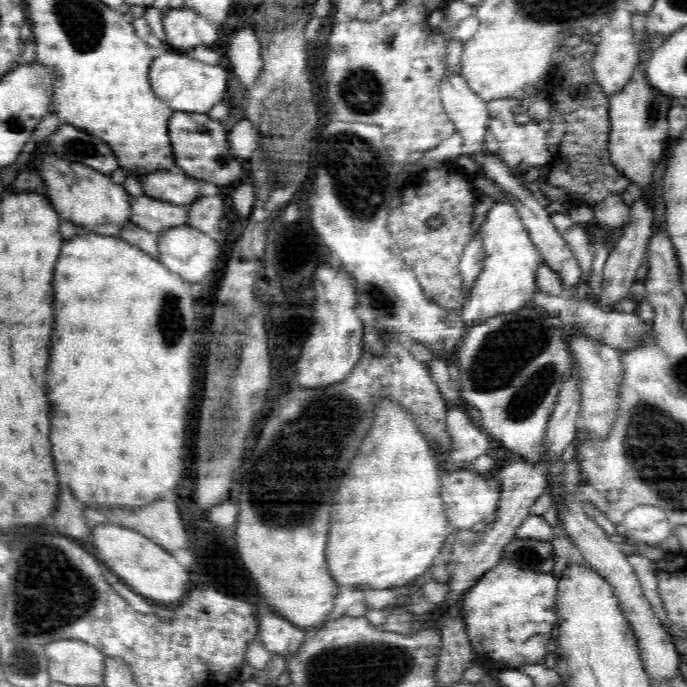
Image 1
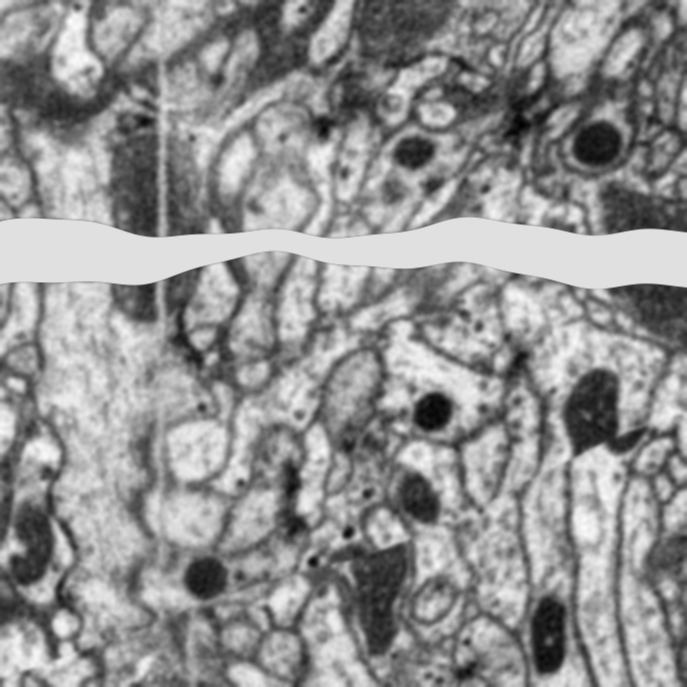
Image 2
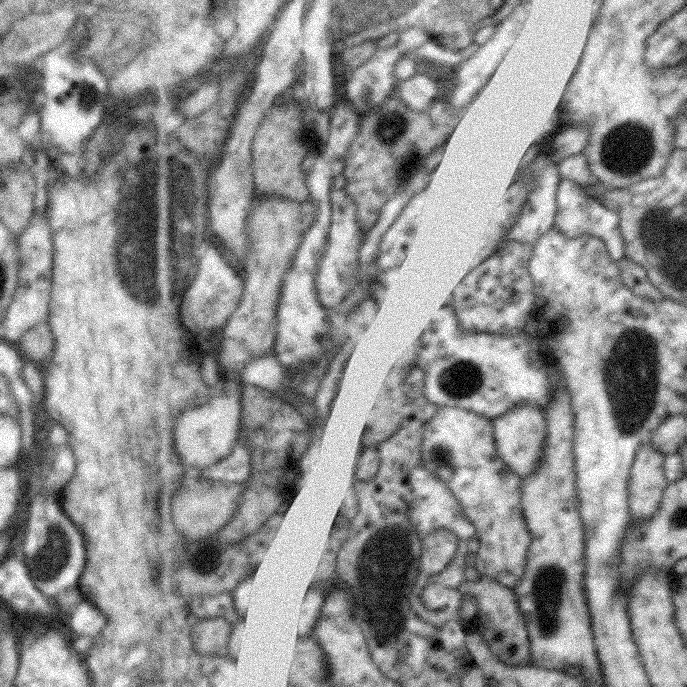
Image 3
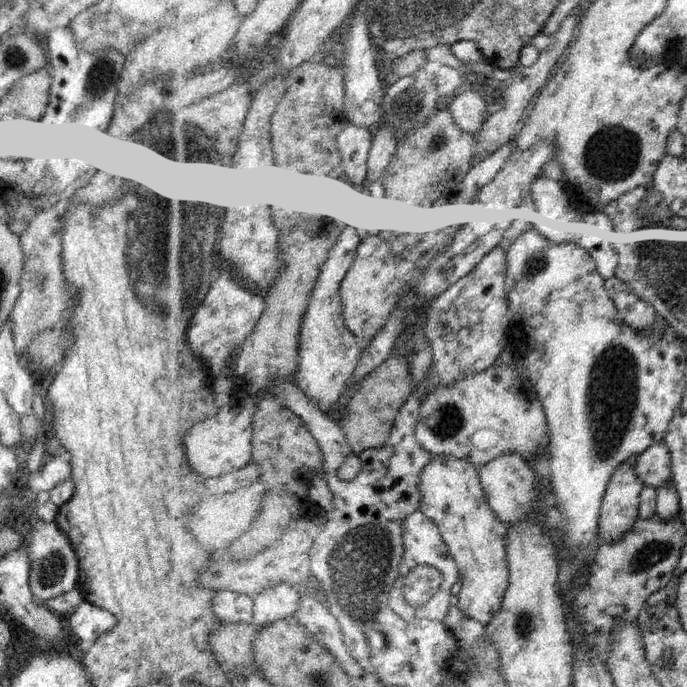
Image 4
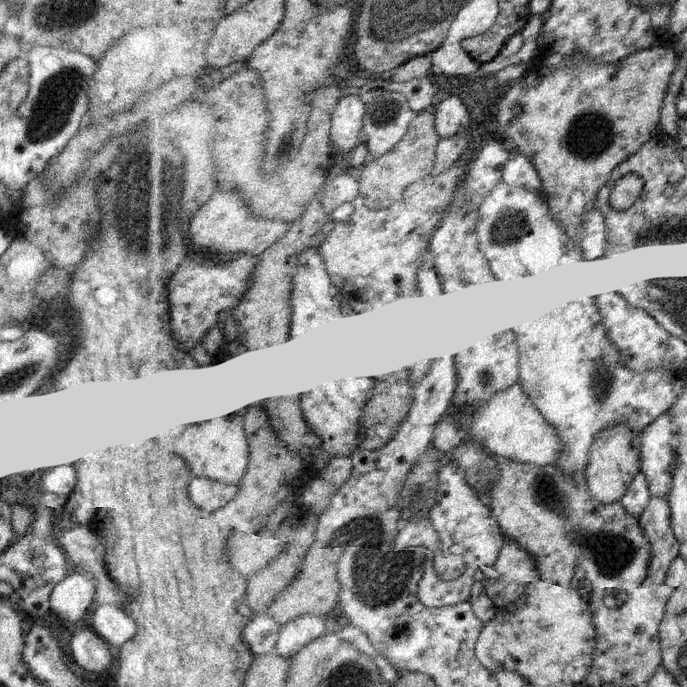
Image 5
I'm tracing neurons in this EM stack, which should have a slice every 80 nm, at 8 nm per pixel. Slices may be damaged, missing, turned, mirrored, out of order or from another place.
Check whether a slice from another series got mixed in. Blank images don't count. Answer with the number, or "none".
1

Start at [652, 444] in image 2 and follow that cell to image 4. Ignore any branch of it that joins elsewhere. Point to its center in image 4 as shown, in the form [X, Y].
[654, 467]

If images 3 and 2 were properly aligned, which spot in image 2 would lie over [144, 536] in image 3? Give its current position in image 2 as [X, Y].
[134, 546]

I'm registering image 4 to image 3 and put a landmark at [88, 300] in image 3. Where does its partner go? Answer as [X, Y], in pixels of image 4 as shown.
[94, 310]

